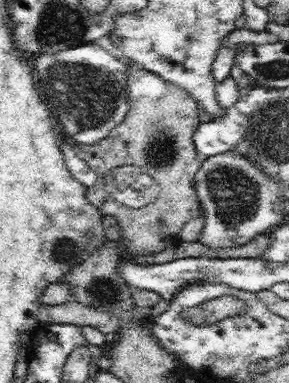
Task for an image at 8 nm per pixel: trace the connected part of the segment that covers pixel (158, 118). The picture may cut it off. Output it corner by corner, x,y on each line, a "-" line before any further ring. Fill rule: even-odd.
136,64
127,65
128,104
126,118
112,128
110,134
94,144
73,143
75,153
86,161
96,173
98,183
87,189
88,201
104,215
118,220
121,243
135,258
156,254
180,242
184,224
203,215
200,200
194,187
194,176
202,166
196,156
192,136
201,123
198,119
198,102
183,88
167,83
156,73
-
122,165
138,165
157,181
158,199
140,209
128,209
113,202
101,183
113,168

